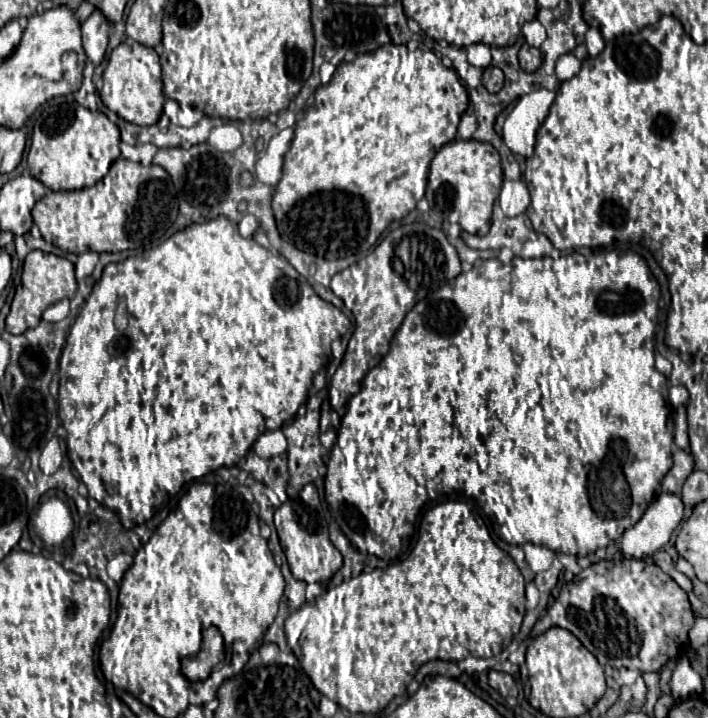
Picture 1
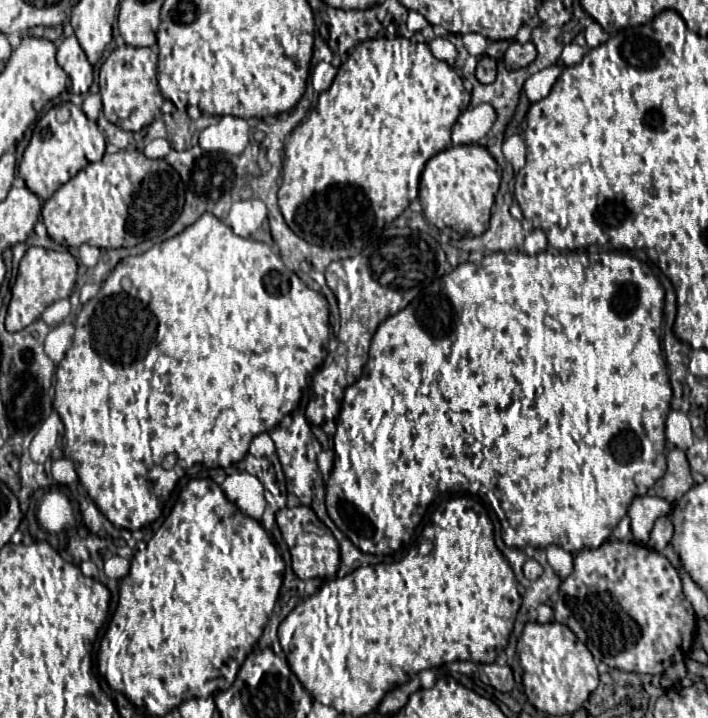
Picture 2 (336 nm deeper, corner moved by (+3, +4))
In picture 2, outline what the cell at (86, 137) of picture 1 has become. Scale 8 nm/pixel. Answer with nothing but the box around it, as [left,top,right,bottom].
[19,105,105,199]

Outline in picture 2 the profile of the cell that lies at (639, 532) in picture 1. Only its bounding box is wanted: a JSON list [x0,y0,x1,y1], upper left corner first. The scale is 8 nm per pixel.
[629,495,671,545]

